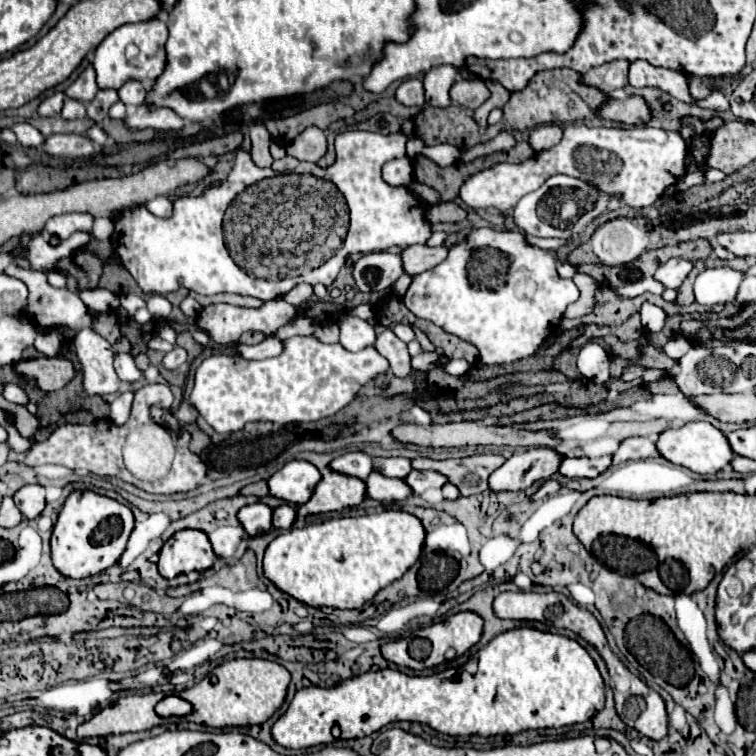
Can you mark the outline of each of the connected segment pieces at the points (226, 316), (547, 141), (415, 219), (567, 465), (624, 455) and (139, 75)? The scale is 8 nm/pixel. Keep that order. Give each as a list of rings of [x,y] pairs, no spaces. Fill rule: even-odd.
[[[273,299],[263,303],[257,309],[251,307],[233,307],[233,305],[209,305],[203,308],[196,318],[197,326],[205,331],[218,345],[233,345],[239,341],[245,331],[261,331],[271,337],[281,325],[289,323],[297,315],[297,307],[289,305],[285,299]]]
[[[541,125],[533,129],[533,137],[529,137],[529,143],[535,151],[545,151],[555,147],[563,137],[563,131],[559,125]]]
[[[345,131],[335,139],[337,161],[331,167],[321,168],[314,163],[300,162],[293,171],[298,175],[308,173],[335,183],[347,199],[351,211],[351,225],[343,241],[343,249],[339,249],[325,265],[325,283],[335,281],[337,269],[343,267],[347,257],[353,253],[377,253],[391,247],[403,249],[415,243],[427,243],[431,237],[431,223],[425,219],[427,205],[423,205],[423,201],[419,201],[419,197],[415,197],[415,193],[407,187],[387,185],[381,177],[381,167],[387,161],[405,155],[405,141],[407,135],[403,133],[379,135],[371,131]]]
[[[565,457],[561,463],[559,473],[565,477],[573,477],[573,479],[583,479],[583,477],[597,477],[603,471],[607,471],[611,467],[611,457],[599,457],[599,459],[585,459],[585,457]]]
[[[631,437],[621,443],[621,447],[613,455],[613,465],[629,461],[629,459],[647,459],[655,457],[659,451],[655,449],[655,441],[649,437]]]
[[[147,19],[141,23],[125,23],[111,31],[93,53],[93,67],[97,71],[97,83],[101,89],[119,89],[125,81],[155,81],[165,67],[165,43],[167,25],[161,19]],[[135,45],[137,55],[129,57],[127,47]]]

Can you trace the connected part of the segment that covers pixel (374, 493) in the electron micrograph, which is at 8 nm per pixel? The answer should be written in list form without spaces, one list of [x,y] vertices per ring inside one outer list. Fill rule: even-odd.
[[[371,473],[365,483],[367,483],[367,497],[381,503],[395,503],[413,497],[413,489],[403,479],[391,479],[381,473]]]

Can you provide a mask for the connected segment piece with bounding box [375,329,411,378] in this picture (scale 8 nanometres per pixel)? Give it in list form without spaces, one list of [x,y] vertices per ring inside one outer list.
[[[385,329],[377,337],[375,347],[389,361],[391,371],[397,377],[407,377],[411,373],[411,369],[409,369],[409,355],[407,355],[407,343],[401,341],[391,329]]]

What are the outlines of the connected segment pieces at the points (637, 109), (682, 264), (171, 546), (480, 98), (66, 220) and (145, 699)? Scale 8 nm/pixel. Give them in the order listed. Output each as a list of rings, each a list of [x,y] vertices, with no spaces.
[[[631,95],[625,101],[609,99],[607,103],[603,103],[597,109],[597,117],[621,121],[621,123],[629,123],[629,125],[639,125],[639,123],[647,123],[649,109],[647,109],[647,103],[643,101],[643,97]]]
[[[669,259],[667,263],[659,265],[659,269],[655,271],[653,279],[659,281],[665,289],[677,289],[685,277],[689,275],[693,263],[691,261],[683,261],[683,259]]]
[[[185,529],[175,533],[159,551],[159,573],[173,579],[189,571],[207,571],[215,563],[215,553],[203,531]]]
[[[459,79],[451,87],[451,101],[465,107],[465,109],[477,109],[481,107],[489,97],[489,89],[481,79]]]
[[[65,213],[65,215],[57,215],[51,217],[45,225],[45,233],[47,235],[55,235],[61,241],[69,239],[75,231],[85,231],[91,233],[93,227],[93,215],[91,213]]]
[[[161,693],[151,695],[127,695],[119,697],[113,705],[105,707],[101,713],[79,725],[77,735],[83,737],[107,737],[129,731],[147,731],[157,725],[163,725],[165,719],[157,717],[153,711],[161,701]]]

